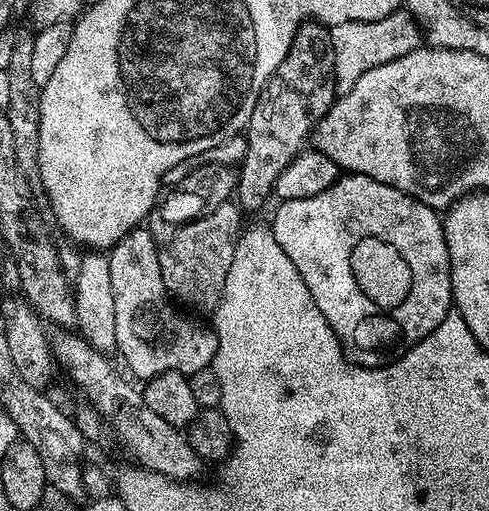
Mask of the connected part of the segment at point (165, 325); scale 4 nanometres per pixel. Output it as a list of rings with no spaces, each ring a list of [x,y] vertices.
[[[136,228],[106,255],[109,281],[113,284],[113,320],[117,323],[115,349],[139,380],[156,378],[161,372],[181,372],[190,376],[193,372],[208,369],[217,352],[214,329],[186,318],[191,316],[169,301],[165,280],[161,280],[160,249],[160,243],[147,228]]]

